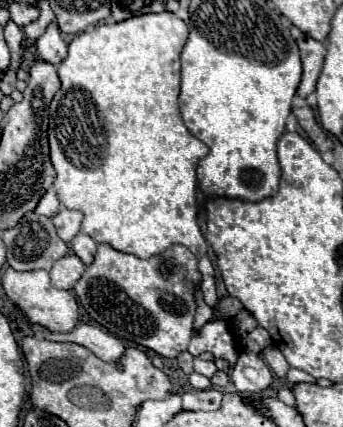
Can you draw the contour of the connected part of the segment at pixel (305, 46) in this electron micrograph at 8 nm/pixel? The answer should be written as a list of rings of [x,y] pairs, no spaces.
[[[302,35],[296,43],[300,49],[302,67],[304,67],[302,81],[298,85],[298,95],[308,97],[316,89],[316,81],[318,81],[318,75],[322,71],[322,63],[326,57],[326,45],[308,35]]]

